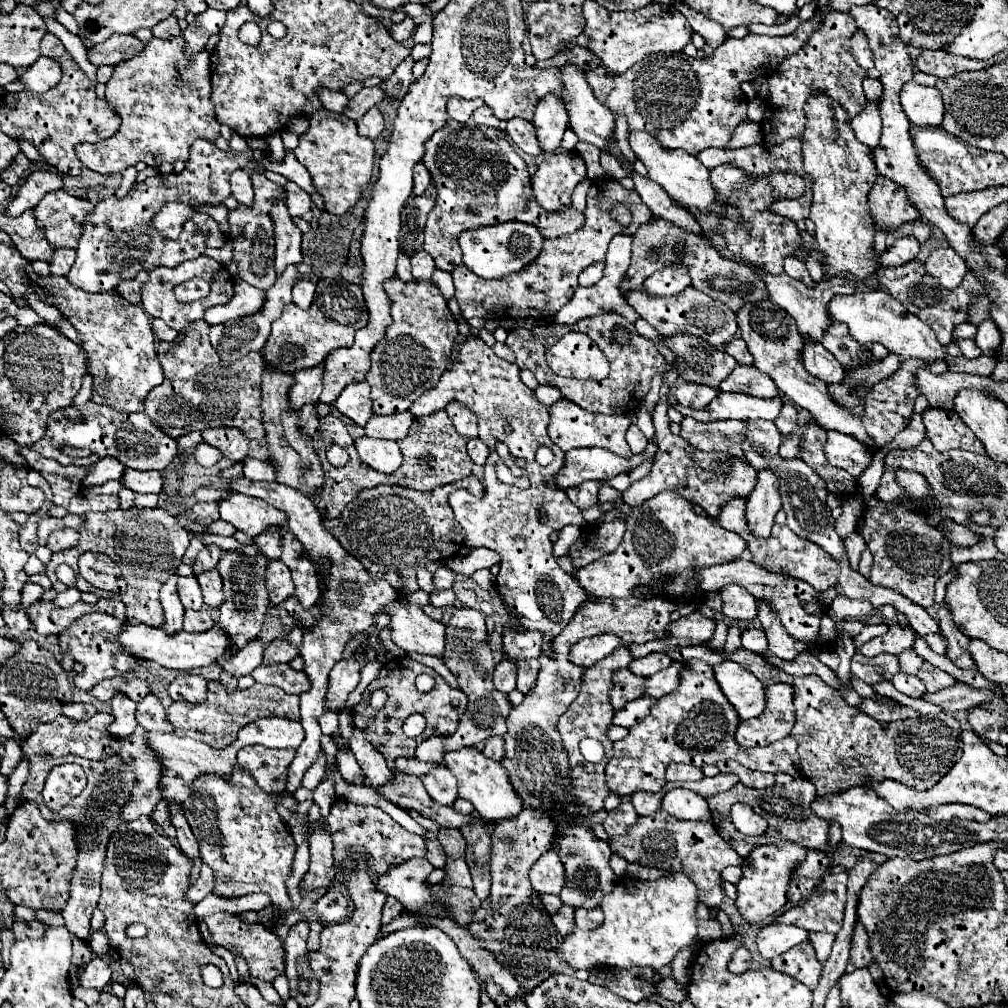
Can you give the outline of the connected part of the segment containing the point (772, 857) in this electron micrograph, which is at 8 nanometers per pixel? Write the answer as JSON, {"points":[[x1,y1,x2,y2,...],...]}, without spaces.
{"points":[[776,842,776,844,760,844,756,846,742,864,742,878,736,884,738,888,738,910,750,924,758,924,778,912,788,900,786,892,790,886,790,874,794,874,796,866,802,864,802,858,806,858,808,848,798,846,794,842]]}

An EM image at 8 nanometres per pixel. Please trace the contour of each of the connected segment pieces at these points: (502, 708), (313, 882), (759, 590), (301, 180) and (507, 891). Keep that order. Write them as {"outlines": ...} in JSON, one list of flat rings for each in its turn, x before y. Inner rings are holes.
{"outlines":[[[458,608,450,620,446,622,446,654,444,664,450,668,452,674,458,678,458,688,468,696,468,706,464,716,458,720,458,730,452,736,446,738,426,738,426,742,420,742,416,750,416,760,422,762,442,762,442,754,446,750,458,750,462,746,474,746,478,742,484,742,490,736,506,734,506,718,510,710,514,708,506,694,498,692,492,686,490,678,490,660,492,652,486,642,486,624,484,614,474,608]],[[320,828,310,836,310,868,304,874,300,888,302,890,312,890,312,888,320,888,320,886,328,886,334,872,332,872,332,838,330,838,330,830]],[[734,560,734,562,728,562,728,564,702,568,702,570,698,570,698,580,700,580,700,588,704,592,716,592,716,590,720,590,728,584,742,586,754,598,772,606,772,610,782,620,782,626,786,628,786,632,794,640,808,642,808,644,812,644,816,639,819,633,820,620,828,612,828,604,824,604,820,600,820,592,814,590,808,582,800,582,798,578,788,578,786,574,772,574,766,568,762,568,754,562,746,562,746,560]],[[286,150,286,158,284,158,284,162,272,162,270,158,268,158,268,154,264,156,264,160,262,162,258,162,256,164,260,170,264,168,264,170,272,170,272,172,278,172,278,174,282,174,284,178,288,178,288,180,292,180,292,182,296,182,300,188,304,188,310,196,312,196,312,202,320,208,320,210,324,210,324,202,322,202,322,196,318,196,318,192,314,190,314,186,312,186,312,178,310,178,310,174,304,170,304,166,296,160,296,156,294,156,294,152,290,152,290,150]],[[522,810,516,818,498,820,492,836,492,892,474,914,470,932,490,948,504,966,546,966,546,978,554,974,560,964,558,946,562,936,554,930,552,916,546,912,540,894,528,880,530,866,552,848,554,822,548,814]]]}

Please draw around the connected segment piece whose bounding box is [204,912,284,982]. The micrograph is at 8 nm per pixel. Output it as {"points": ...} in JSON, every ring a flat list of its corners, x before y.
{"points":[[214,912,214,914,206,916,204,922,212,934,212,940,218,946,228,948,232,952,238,952,240,956,244,956,248,960,252,976,262,978,266,982,272,982,276,978,276,974,280,974,284,970,284,960,280,956,280,942,278,942,272,928,266,928,256,922,248,924,240,918,240,914,232,914,232,912]]}

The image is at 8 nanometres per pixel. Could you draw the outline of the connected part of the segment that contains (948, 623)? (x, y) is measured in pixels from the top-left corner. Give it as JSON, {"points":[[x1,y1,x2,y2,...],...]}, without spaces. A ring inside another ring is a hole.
{"points":[[944,604,938,610,938,618,940,618,940,630,942,630,942,634,948,640,946,656,954,662,956,668,960,668,960,670,974,670,976,672,978,668,974,666,974,658,970,658,970,650,968,650,970,638,966,634,962,634,954,626,952,616,950,616,950,612,948,612,948,608]]}

